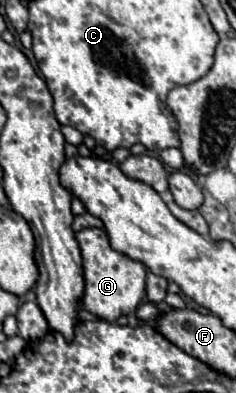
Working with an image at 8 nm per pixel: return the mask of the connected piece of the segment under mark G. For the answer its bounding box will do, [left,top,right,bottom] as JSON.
[76,228,146,322]

